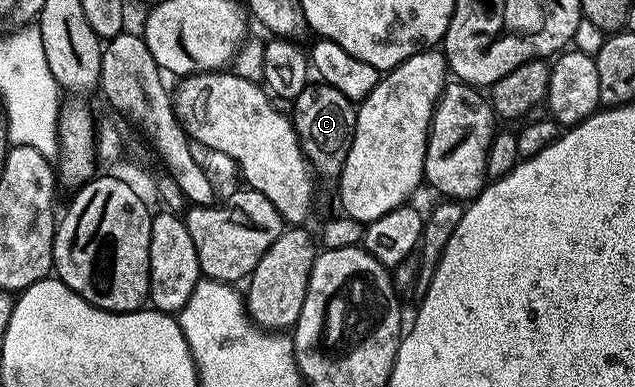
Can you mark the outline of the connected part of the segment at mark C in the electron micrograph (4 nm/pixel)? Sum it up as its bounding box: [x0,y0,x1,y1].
[291,82,355,177]

